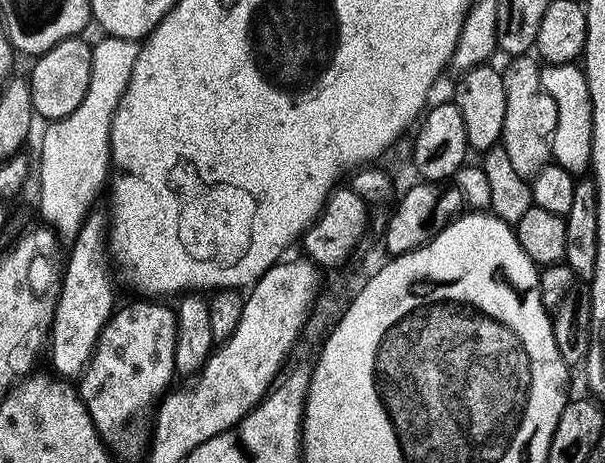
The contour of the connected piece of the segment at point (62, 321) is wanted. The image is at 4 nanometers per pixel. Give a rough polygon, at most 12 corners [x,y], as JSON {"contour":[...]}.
{"contour":[[89,212],[63,264],[47,352],[77,378],[115,311],[107,216]]}

